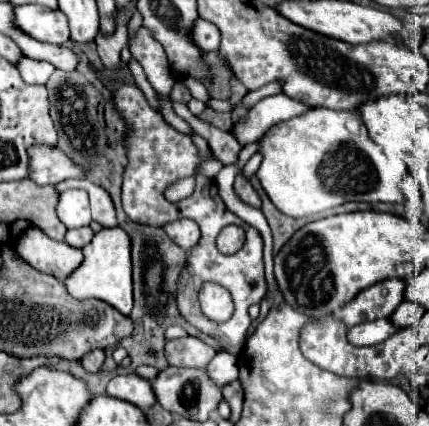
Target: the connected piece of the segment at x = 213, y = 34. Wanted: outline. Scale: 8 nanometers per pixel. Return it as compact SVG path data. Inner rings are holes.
M197 19L197 25L193 29L193 41L201 47L201 51L209 53L209 51L219 49L221 35L219 35L219 29L213 23L209 23L205 19Z

